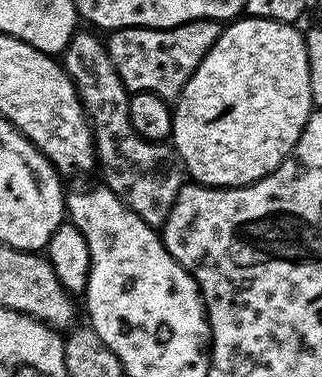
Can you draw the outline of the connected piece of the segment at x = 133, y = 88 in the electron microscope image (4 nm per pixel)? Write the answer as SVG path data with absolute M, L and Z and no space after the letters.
M199 19L177 27L123 27L107 36L106 46L118 77L130 93L149 91L175 101L194 69L218 41L221 30L221 24L214 19Z

